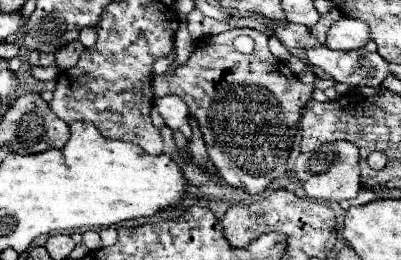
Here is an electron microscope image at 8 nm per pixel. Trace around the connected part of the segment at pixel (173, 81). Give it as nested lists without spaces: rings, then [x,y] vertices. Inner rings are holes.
[[[237,28],[231,32],[223,32],[217,36],[205,36],[195,44],[191,58],[177,66],[173,72],[155,76],[155,97],[177,94],[189,106],[189,113],[203,128],[203,138],[207,144],[207,154],[219,170],[221,178],[247,194],[263,194],[267,186],[285,172],[285,164],[293,146],[293,138],[297,134],[299,110],[311,98],[313,84],[303,84],[285,62],[275,58],[267,46],[269,38],[253,28]],[[241,34],[247,34],[255,40],[255,48],[251,54],[241,54],[235,50],[233,40]]]

